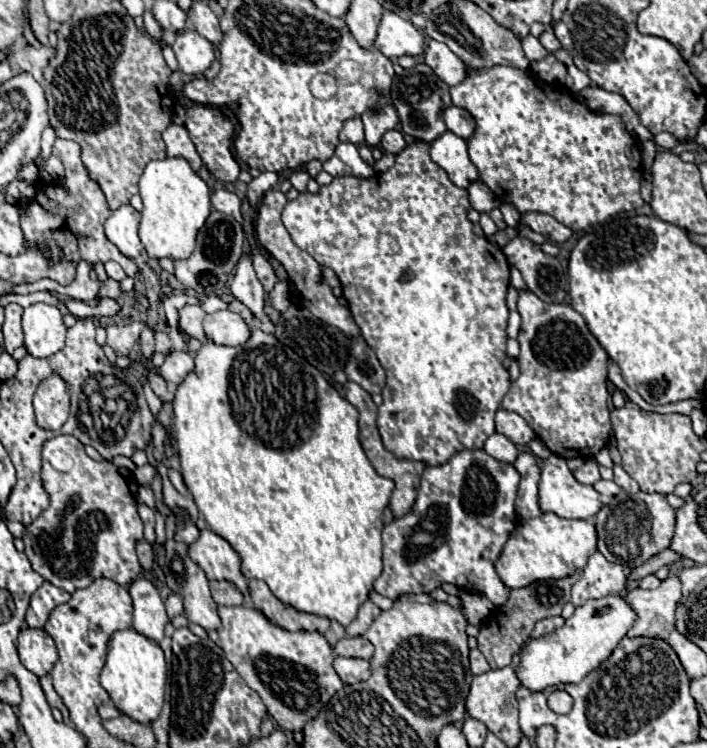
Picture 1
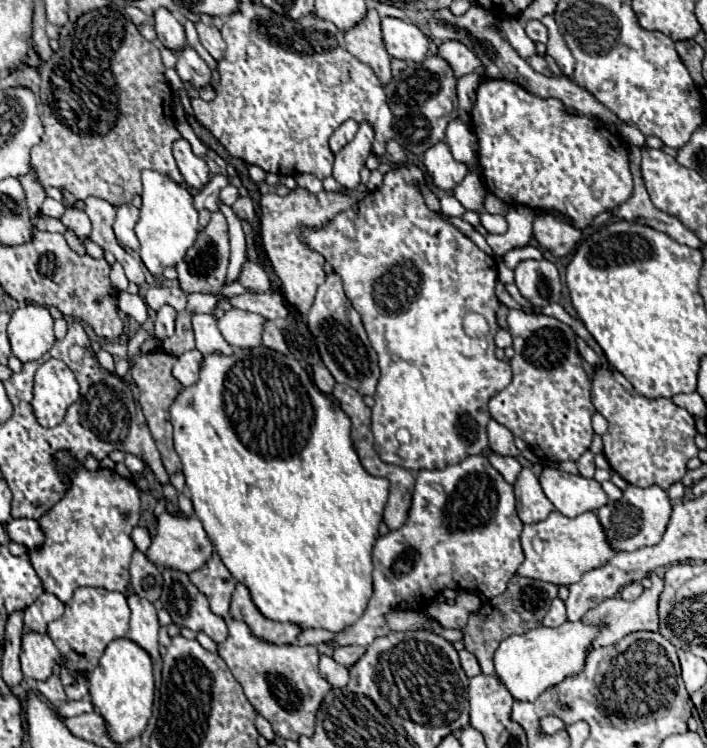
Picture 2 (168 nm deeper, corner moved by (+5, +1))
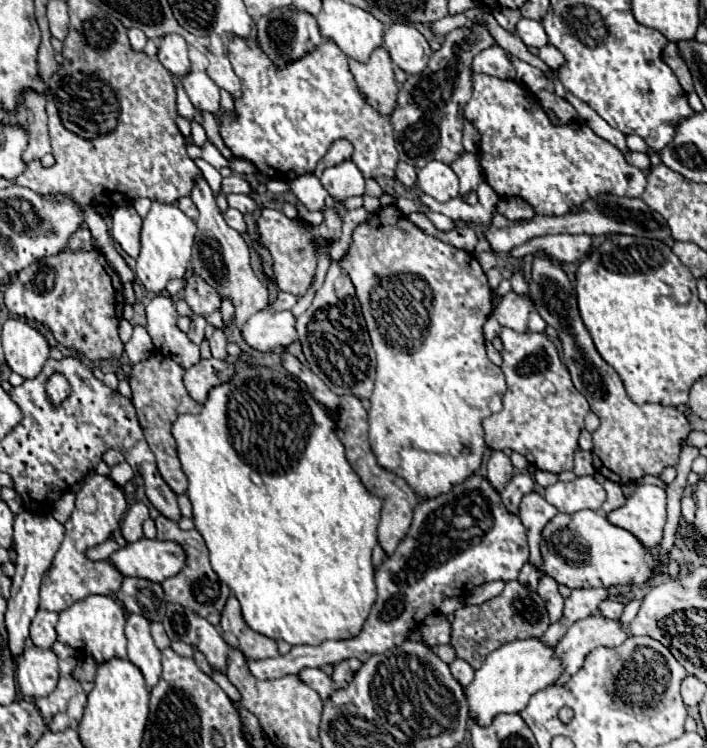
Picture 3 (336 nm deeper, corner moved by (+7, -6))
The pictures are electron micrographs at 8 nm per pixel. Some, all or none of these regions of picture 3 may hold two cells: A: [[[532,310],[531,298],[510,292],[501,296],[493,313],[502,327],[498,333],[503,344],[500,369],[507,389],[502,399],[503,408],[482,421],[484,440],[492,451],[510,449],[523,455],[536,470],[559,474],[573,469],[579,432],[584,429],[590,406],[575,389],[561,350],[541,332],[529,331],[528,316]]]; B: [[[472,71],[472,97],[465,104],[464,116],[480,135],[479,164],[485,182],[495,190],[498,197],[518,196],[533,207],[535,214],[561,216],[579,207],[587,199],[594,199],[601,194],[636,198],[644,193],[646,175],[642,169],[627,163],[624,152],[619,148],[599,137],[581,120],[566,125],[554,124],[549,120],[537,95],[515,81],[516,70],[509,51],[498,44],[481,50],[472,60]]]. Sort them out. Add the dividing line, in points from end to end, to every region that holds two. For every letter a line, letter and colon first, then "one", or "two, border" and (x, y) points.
A: two, border (502, 328), (506, 327), (518, 332), (530, 332)
B: two, border (474, 73), (483, 72), (499, 78), (514, 80)

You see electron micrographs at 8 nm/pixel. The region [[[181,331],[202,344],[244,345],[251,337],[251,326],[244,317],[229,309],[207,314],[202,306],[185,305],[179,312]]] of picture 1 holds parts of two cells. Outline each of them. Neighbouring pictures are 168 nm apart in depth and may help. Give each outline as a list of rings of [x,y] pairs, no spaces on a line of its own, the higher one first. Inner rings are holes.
[[[185,305],[185,308],[179,312],[181,331],[187,333],[189,338],[194,338],[202,344],[211,342],[210,337],[206,336],[203,329],[203,321],[206,317],[207,313],[202,306]]]
[[[229,309],[207,314],[203,329],[211,342],[217,345],[244,345],[251,337],[251,326],[246,323],[244,317],[232,313]]]

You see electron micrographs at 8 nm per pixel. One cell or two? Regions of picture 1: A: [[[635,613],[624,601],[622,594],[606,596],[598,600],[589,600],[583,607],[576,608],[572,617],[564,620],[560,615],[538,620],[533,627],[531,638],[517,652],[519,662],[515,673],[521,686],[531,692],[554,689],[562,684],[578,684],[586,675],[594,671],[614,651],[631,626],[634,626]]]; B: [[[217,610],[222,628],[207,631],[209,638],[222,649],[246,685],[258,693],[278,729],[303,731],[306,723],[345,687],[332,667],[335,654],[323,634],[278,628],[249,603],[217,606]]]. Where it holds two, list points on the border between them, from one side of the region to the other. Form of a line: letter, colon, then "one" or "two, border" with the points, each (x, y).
A: two, border (565, 620), (559, 627), (549, 633), (531, 638)
B: one

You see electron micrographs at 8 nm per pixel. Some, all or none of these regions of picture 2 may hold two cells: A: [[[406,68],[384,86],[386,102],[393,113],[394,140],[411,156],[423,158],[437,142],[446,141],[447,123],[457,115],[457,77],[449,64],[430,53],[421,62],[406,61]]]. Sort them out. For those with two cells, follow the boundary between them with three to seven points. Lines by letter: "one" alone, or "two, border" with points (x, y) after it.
A: one

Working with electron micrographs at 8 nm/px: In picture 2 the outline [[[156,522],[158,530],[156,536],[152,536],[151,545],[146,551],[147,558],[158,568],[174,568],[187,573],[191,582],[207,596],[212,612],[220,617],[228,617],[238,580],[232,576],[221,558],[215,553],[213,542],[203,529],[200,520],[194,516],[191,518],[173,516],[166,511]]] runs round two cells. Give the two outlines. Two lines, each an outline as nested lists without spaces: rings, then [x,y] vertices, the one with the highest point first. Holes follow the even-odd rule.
[[[166,511],[159,516],[156,522],[158,525],[156,536],[152,536],[151,545],[146,551],[147,558],[156,564],[156,567],[174,568],[189,575],[203,568],[210,557],[213,557],[215,547],[198,518],[173,516]]]
[[[217,553],[210,557],[203,568],[189,573],[191,582],[207,596],[212,612],[220,617],[230,615],[230,605],[238,580],[227,570]]]

